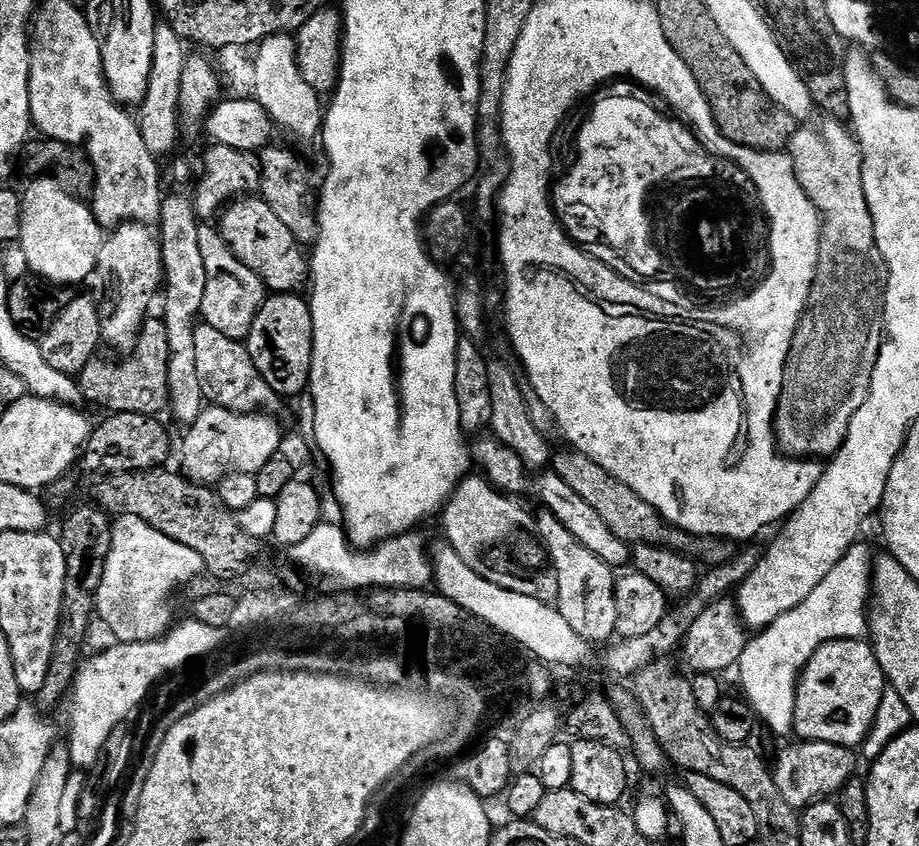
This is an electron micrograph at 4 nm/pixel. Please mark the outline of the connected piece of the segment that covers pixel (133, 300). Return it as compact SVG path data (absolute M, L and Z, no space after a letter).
M129 222L113 227L104 237L102 250L98 250L98 266L94 273L94 299L98 318L100 319L100 338L105 345L109 344L116 352L121 354L131 353L136 344L136 339L143 326L146 317L149 315L148 307L152 299L157 299L164 283L164 263L160 253L159 235L149 225Z

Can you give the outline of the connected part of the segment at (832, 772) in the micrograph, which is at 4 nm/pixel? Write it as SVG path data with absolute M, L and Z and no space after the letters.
M800 740L784 748L771 765L772 777L786 802L798 810L817 804L819 800L835 797L857 775L856 756L853 749L830 742Z

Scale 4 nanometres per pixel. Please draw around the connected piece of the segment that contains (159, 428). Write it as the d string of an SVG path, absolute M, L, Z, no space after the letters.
M115 413L105 415L105 420L95 425L88 447L81 453L78 461L86 473L93 476L112 475L114 473L144 472L147 468L167 465L168 451L172 444L168 441L168 432L155 416L143 416L136 413Z

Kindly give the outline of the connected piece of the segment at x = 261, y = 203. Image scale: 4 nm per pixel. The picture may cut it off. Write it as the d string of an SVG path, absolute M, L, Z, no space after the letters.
M245 194L233 199L223 209L218 220L220 236L224 244L242 262L242 266L250 266L258 278L262 278L265 289L269 293L279 294L301 291L300 287L310 280L310 260L305 249L286 230L286 225L278 219L278 214L270 210L270 206L259 195Z

